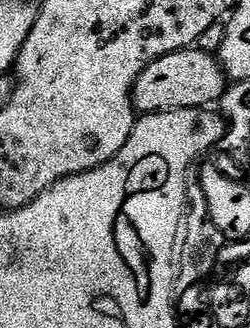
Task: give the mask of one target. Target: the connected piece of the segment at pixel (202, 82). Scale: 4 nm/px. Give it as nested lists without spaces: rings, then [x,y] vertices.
[[[198,48],[176,50],[155,60],[141,73],[133,85],[133,108],[141,116],[162,110],[200,110],[220,103],[226,89],[225,67],[212,53]]]

